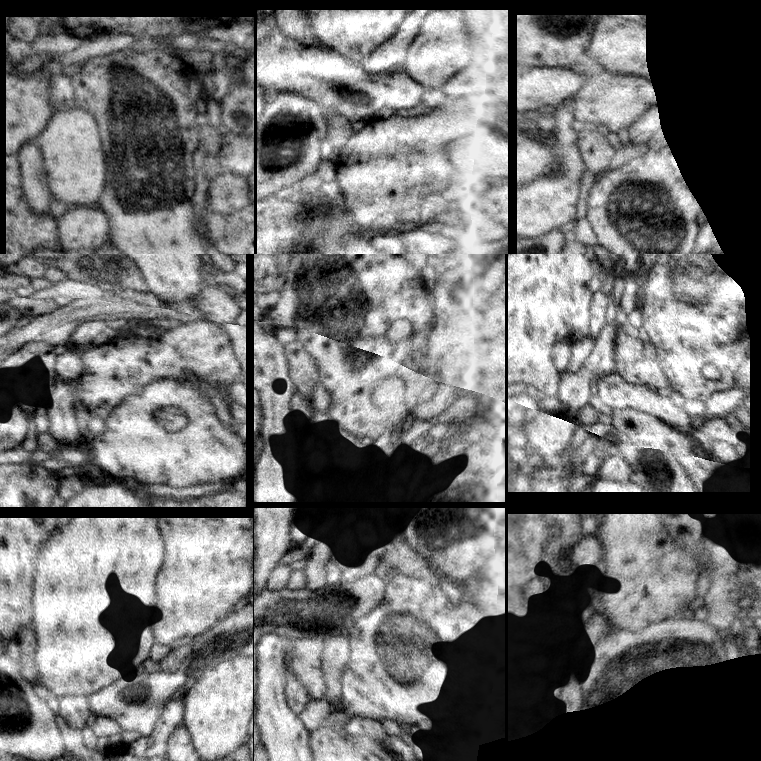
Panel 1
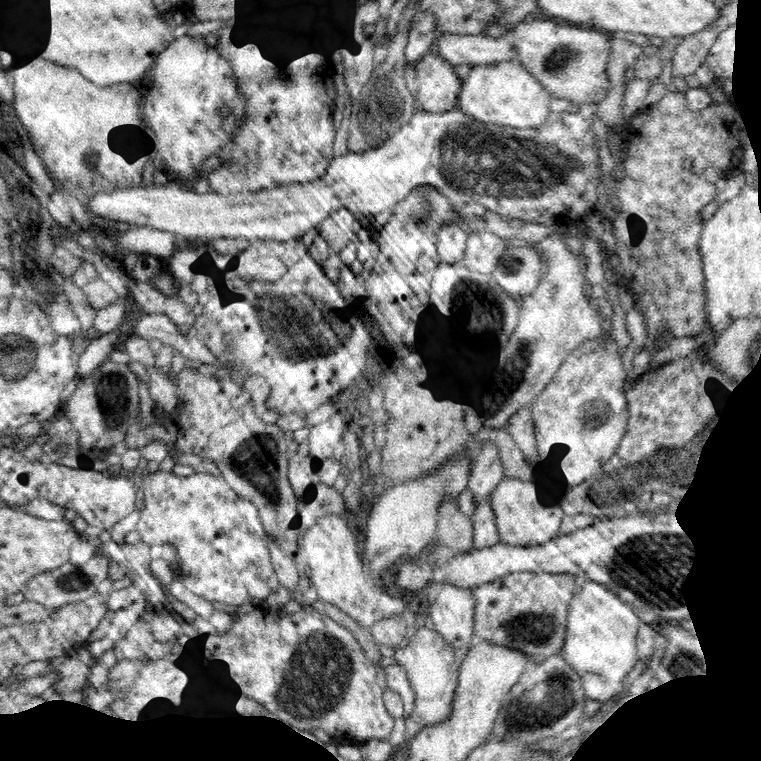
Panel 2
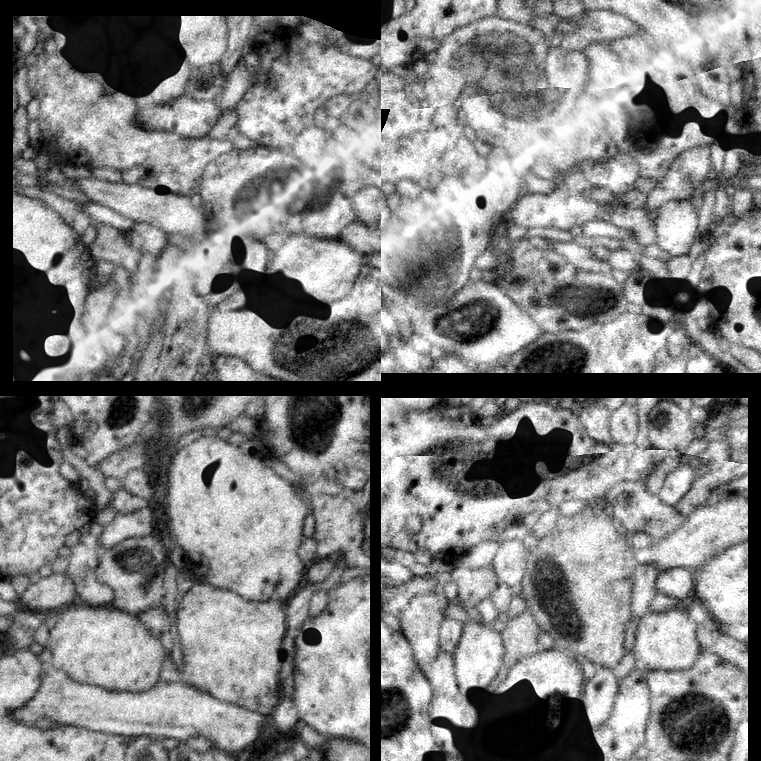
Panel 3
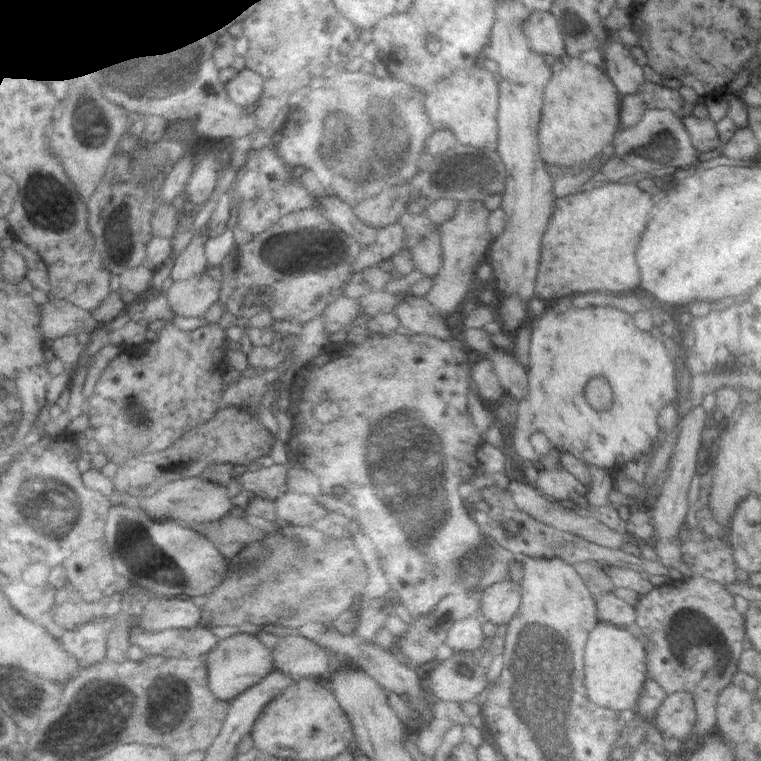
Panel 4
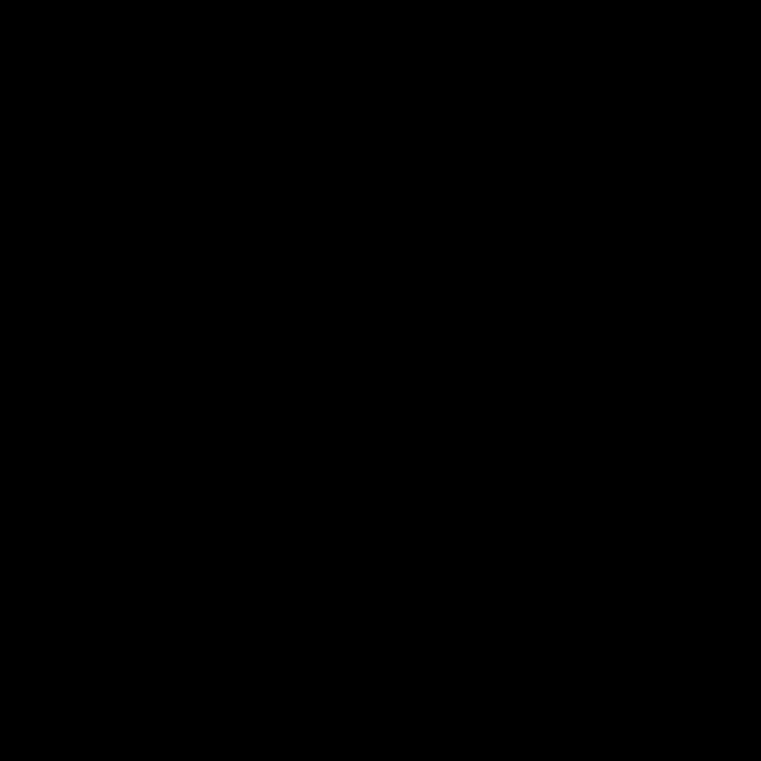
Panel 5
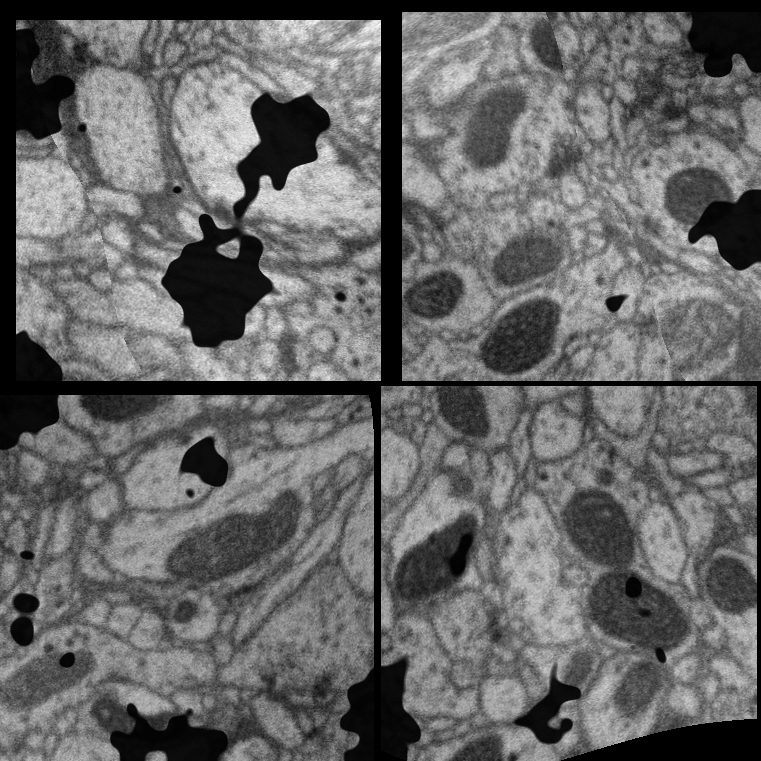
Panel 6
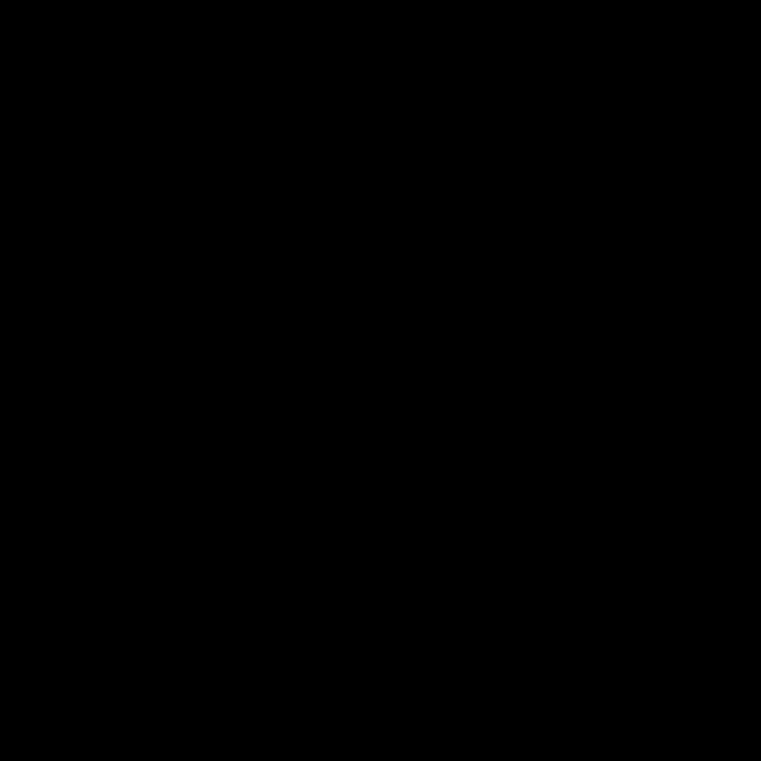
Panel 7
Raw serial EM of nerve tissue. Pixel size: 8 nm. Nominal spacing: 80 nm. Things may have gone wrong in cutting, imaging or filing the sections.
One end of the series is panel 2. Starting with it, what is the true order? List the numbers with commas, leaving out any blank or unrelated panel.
2, 1, 4, 3, 6

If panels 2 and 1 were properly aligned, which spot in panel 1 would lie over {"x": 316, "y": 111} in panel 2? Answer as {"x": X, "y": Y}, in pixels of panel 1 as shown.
{"x": 159, "y": 339}

